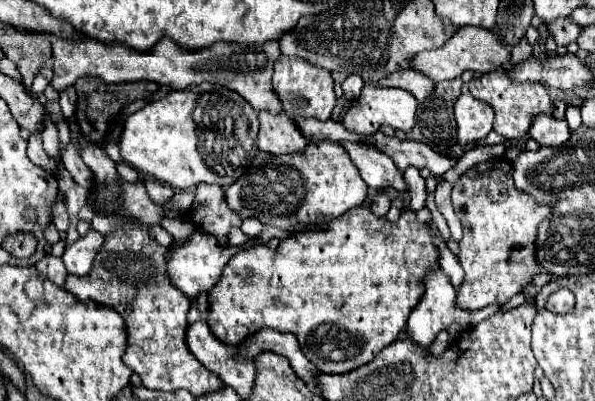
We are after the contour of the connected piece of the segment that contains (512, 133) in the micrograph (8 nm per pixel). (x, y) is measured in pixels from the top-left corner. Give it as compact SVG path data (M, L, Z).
M502 66L502 68L496 68L496 70L488 72L488 74L482 74L480 78L470 80L468 90L474 98L478 98L482 102L488 102L494 108L494 112L496 112L494 130L508 140L518 140L518 138L526 136L526 132L530 128L530 122L536 114L540 114L540 112L552 114L554 106L552 106L552 98L548 96L548 90L542 84L514 82L506 72L508 70Z

